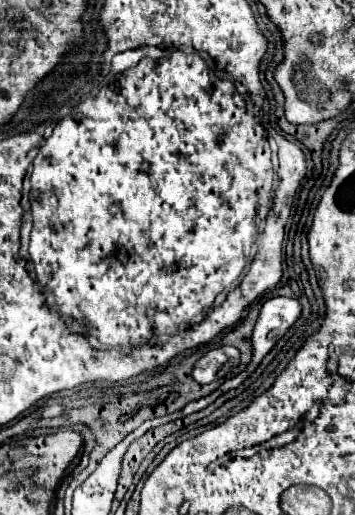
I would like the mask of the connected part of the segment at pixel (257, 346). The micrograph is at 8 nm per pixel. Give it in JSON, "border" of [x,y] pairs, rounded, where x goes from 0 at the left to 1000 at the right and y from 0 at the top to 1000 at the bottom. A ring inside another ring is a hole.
{"border":[[[777,575],[777,579],[761,579],[761,583],[749,583],[744,586],[744,594],[738,594],[738,602],[732,602],[732,610],[727,610],[727,621],[721,621],[721,633],[715,633],[715,645],[710,645],[710,656],[704,656],[704,664],[710,664],[710,699],[704,699],[704,707],[693,711],[693,718],[687,722],[676,722],[676,726],[665,726],[659,734],[648,734],[648,738],[631,738],[620,750],[614,750],[614,757],[603,757],[603,765],[586,765],[580,773],[563,773],[563,777],[546,777],[546,781],[535,781],[535,784],[524,784],[507,800],[496,800],[496,804],[485,804],[485,808],[462,808],[462,812],[428,812],[428,816],[411,816],[400,827],[411,827],[411,839],[423,835],[423,831],[434,831],[434,827],[445,827],[445,823],[462,823],[462,819],[473,819],[479,812],[490,816],[490,812],[518,812],[524,804],[541,804],[541,800],[558,800],[558,796],[569,796],[569,792],[580,792],[586,784],[597,784],[620,765],[631,765],[631,761],[642,761],[642,757],[654,757],[654,753],[665,753],[665,750],[676,750],[715,718],[721,718],[721,711],[732,707],[732,699],[772,676],[772,668],[800,652],[800,645],[834,625],[834,617],[845,614],[845,586],[834,583],[834,579],[800,579],[800,575]]]}

